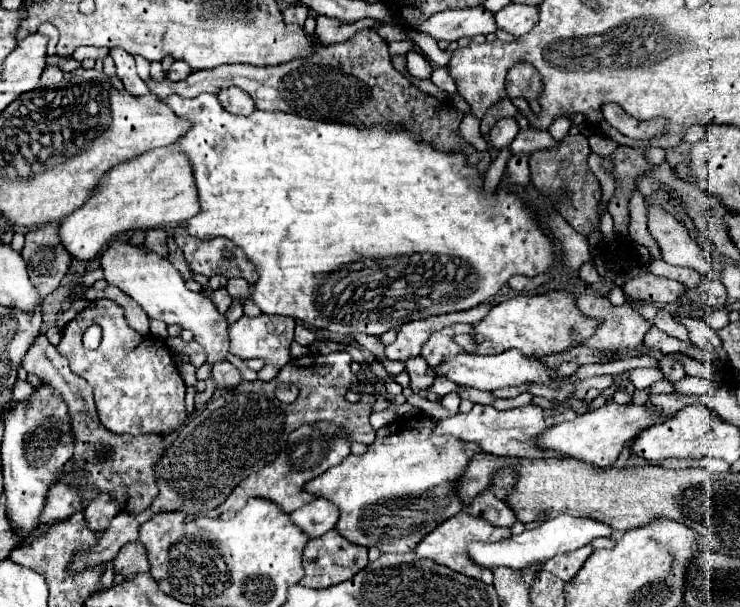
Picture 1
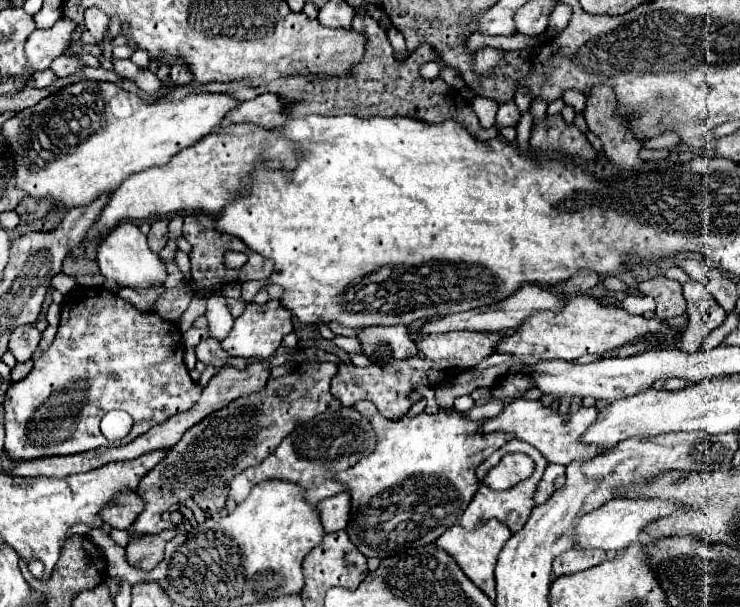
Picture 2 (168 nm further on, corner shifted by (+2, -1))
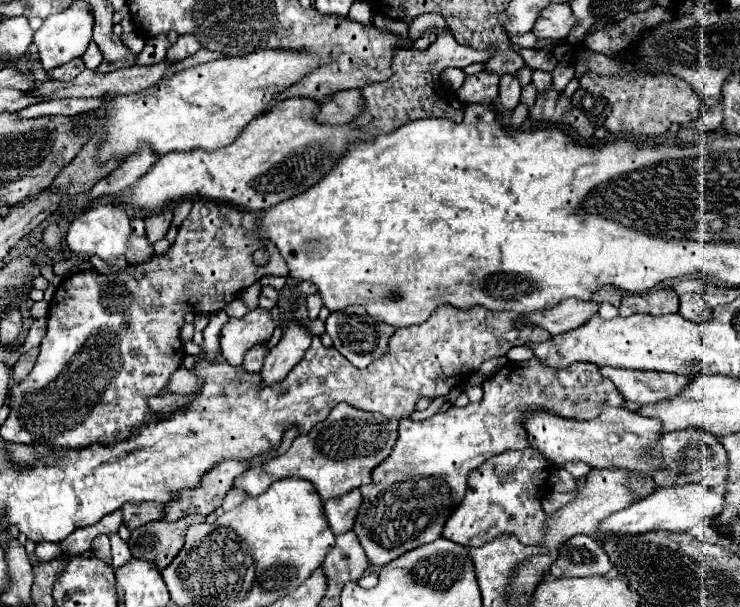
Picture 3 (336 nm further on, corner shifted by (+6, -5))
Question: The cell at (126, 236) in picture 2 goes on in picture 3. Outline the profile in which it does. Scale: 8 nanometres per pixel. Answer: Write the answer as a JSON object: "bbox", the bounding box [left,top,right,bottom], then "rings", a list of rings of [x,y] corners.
{"bbox":[66,203,132,263],"rings":[[[98,203],[94,207],[86,209],[80,217],[76,217],[72,221],[68,235],[66,235],[66,243],[68,243],[70,251],[76,255],[82,255],[82,257],[96,255],[96,257],[104,259],[106,263],[116,263],[130,249],[130,235],[132,235],[132,229],[130,229],[128,213],[122,207]]]}

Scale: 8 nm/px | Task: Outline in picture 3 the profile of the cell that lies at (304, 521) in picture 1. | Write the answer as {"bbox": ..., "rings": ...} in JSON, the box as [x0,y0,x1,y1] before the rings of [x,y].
{"bbox":[324,491,362,533],"rings":[[[350,491],[342,497],[328,499],[324,503],[324,515],[328,519],[328,525],[334,533],[346,533],[352,529],[352,523],[356,519],[356,511],[362,503],[360,491]]]}

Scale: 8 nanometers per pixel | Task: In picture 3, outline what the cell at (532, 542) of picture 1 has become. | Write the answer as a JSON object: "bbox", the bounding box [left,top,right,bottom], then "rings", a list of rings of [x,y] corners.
{"bbox":[598,483,724,535],"rings":[[[690,483],[684,487],[662,487],[652,495],[648,495],[646,499],[632,503],[624,511],[616,511],[608,515],[608,519],[600,523],[598,535],[642,535],[644,531],[684,533],[696,527],[698,523],[720,515],[722,507],[724,507],[724,495],[714,491],[712,487],[698,483]]]}

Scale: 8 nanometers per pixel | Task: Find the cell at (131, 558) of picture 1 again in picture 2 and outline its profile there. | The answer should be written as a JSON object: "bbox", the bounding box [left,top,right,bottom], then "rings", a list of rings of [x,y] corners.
{"bbox":[128,529,178,571],"rings":[[[166,529],[154,535],[132,535],[128,543],[128,563],[144,571],[154,569],[164,559],[164,547],[170,539],[178,535],[178,529]]]}

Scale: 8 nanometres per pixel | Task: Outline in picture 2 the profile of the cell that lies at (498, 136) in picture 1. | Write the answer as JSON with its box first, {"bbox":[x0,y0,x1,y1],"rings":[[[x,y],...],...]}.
{"bbox":[496,101,520,129],"rings":[[[508,101],[508,103],[500,103],[500,109],[498,109],[498,115],[496,115],[496,127],[502,129],[502,127],[512,127],[516,125],[520,119],[520,111],[516,107],[514,101]]]}

